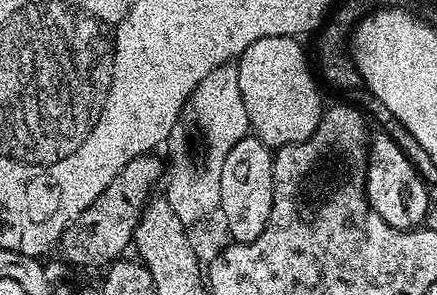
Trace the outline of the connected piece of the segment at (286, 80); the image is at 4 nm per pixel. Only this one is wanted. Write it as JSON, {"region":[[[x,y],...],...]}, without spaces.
{"region":[[[298,37],[256,39],[256,43],[248,46],[236,61],[240,94],[253,136],[271,147],[294,145],[308,139],[308,135],[316,131],[324,112],[322,97],[318,94],[319,82],[316,77],[314,82],[310,74],[310,65],[300,42]]]}

